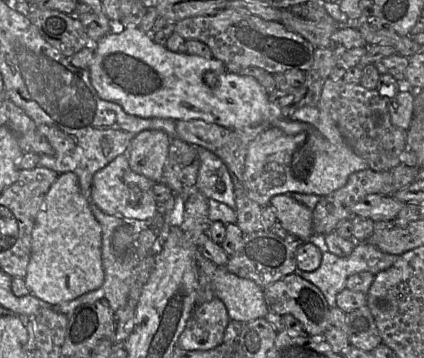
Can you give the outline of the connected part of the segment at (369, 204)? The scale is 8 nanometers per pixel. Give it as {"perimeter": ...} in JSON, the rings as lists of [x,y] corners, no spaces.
{"perimeter":[[[370,194],[360,202],[354,204],[351,207],[351,212],[353,216],[370,218],[374,222],[384,220],[393,221],[404,205],[404,202],[397,200],[393,196]]]}

